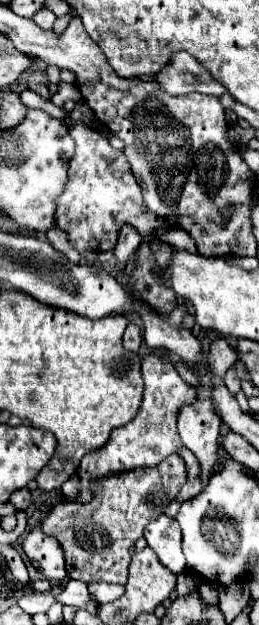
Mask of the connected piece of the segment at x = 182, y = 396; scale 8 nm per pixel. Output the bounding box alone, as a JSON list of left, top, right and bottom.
[77,354,201,516]

